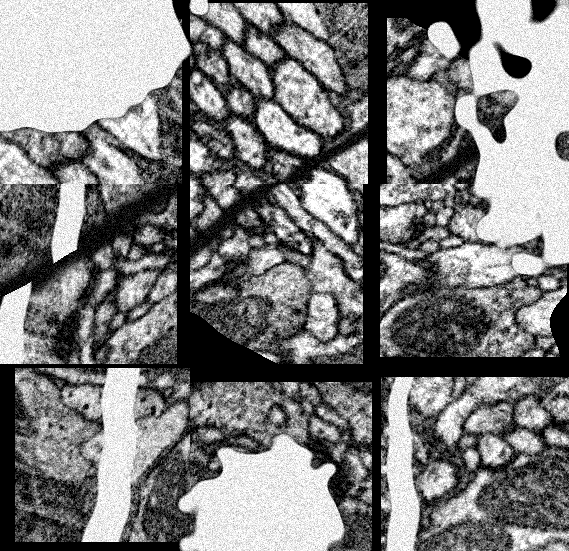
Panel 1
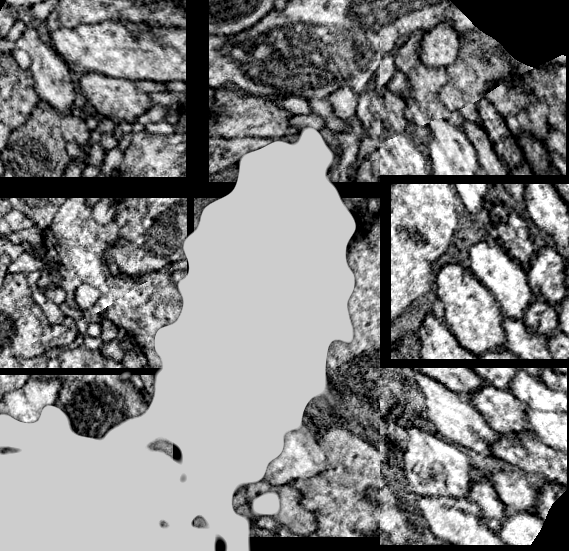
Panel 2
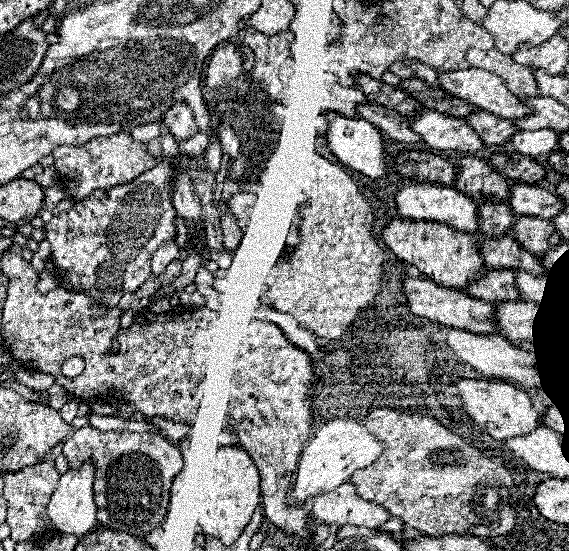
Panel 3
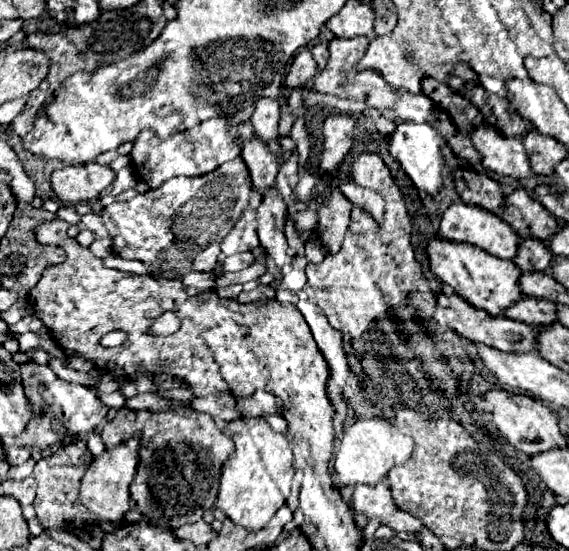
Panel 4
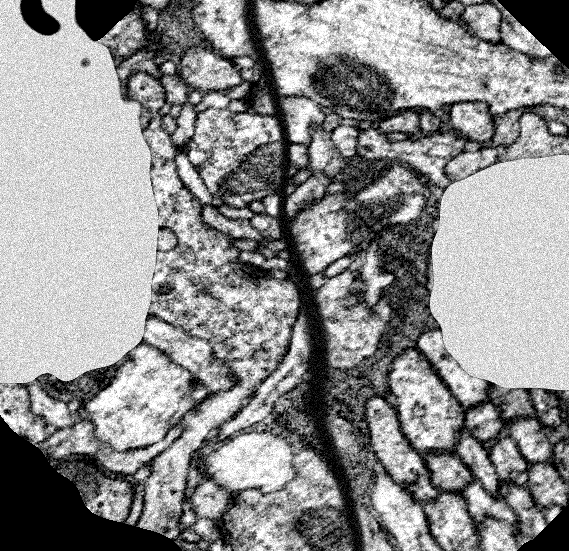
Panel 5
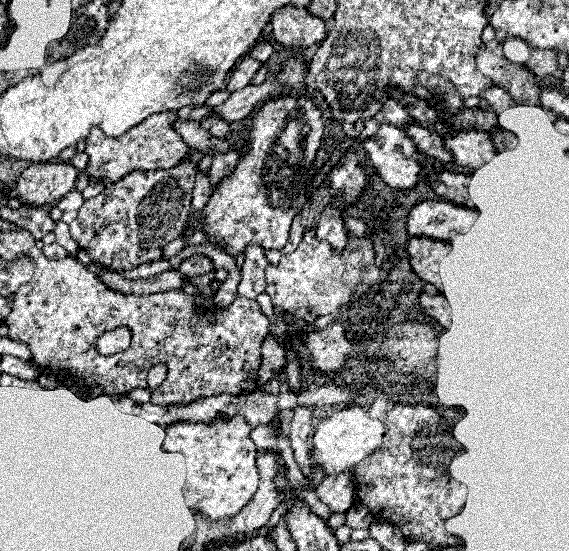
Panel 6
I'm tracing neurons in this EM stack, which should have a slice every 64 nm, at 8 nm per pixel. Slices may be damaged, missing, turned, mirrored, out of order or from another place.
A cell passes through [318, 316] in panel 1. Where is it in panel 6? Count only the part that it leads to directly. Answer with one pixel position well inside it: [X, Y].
[293, 27]

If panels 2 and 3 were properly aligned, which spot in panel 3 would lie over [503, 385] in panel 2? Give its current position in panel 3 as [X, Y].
[502, 292]

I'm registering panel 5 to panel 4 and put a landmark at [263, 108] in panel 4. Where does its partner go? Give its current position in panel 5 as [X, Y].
[352, 126]

